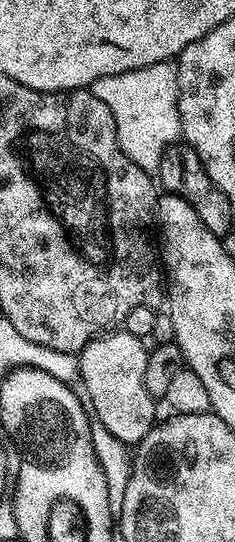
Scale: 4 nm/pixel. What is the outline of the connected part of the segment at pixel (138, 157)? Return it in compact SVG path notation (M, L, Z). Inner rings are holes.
M172 61L151 64L147 68L135 68L131 72L119 72L115 76L103 76L91 87L93 94L111 108L115 120L115 132L119 148L139 168L151 176L161 168L165 149L181 138L181 121L177 107L177 67Z

